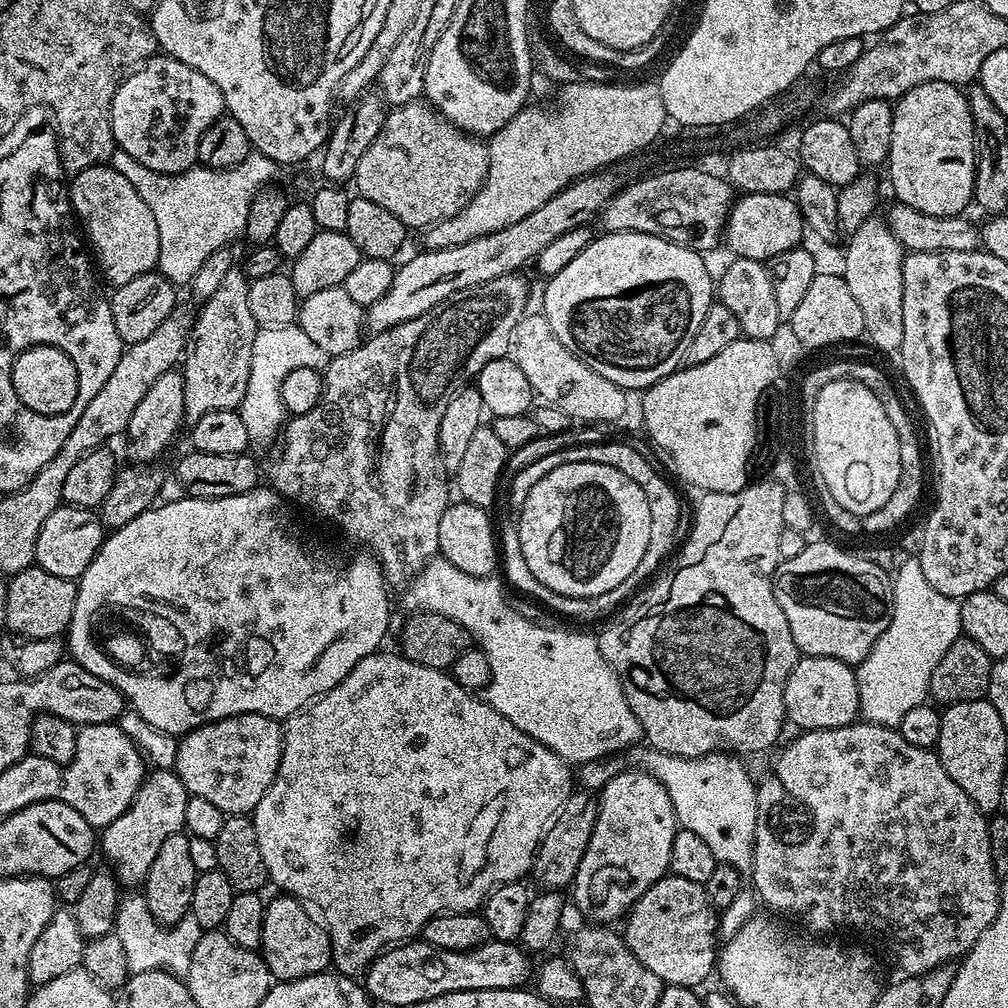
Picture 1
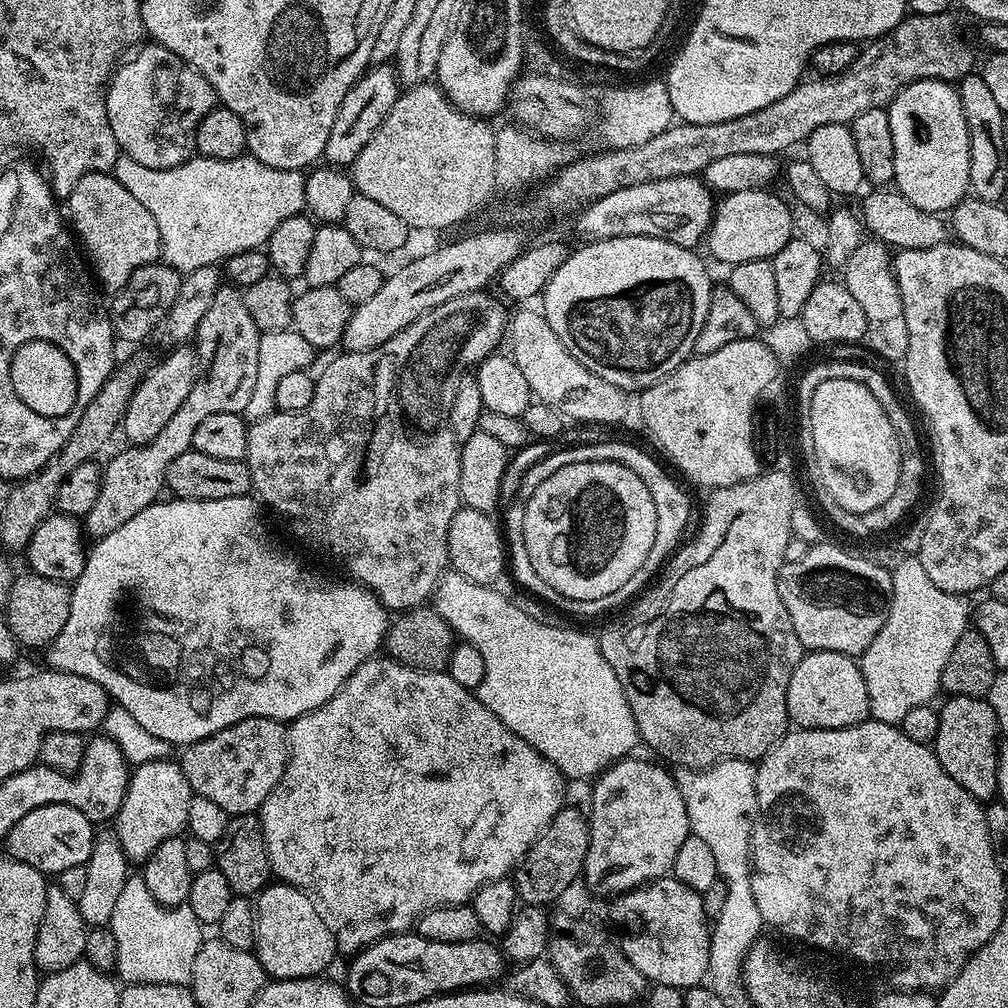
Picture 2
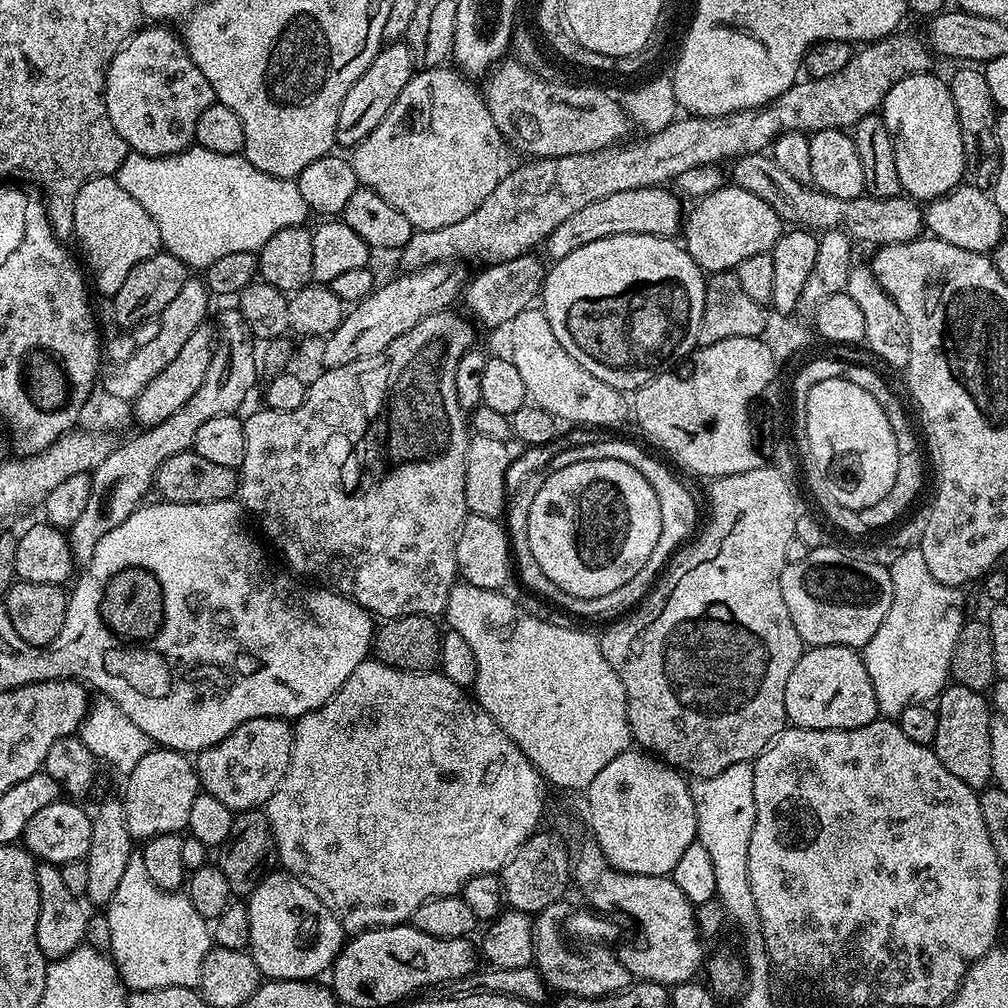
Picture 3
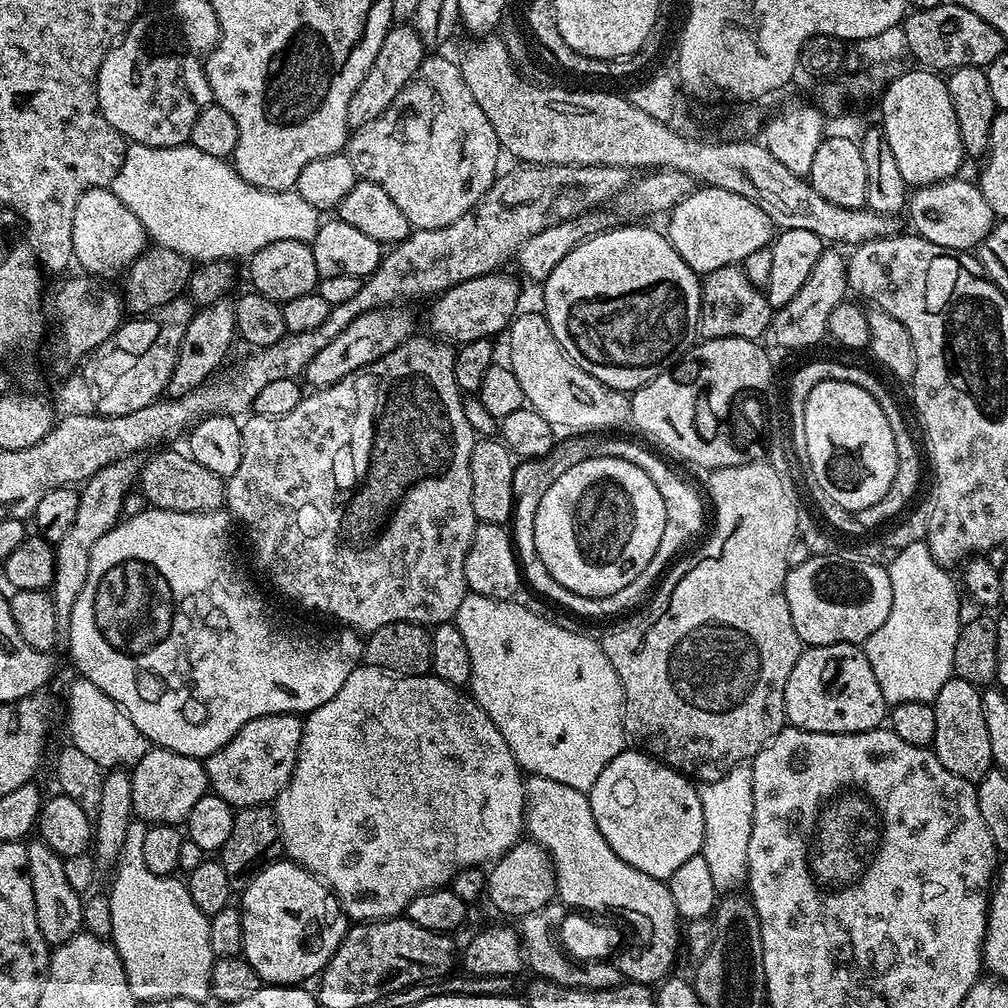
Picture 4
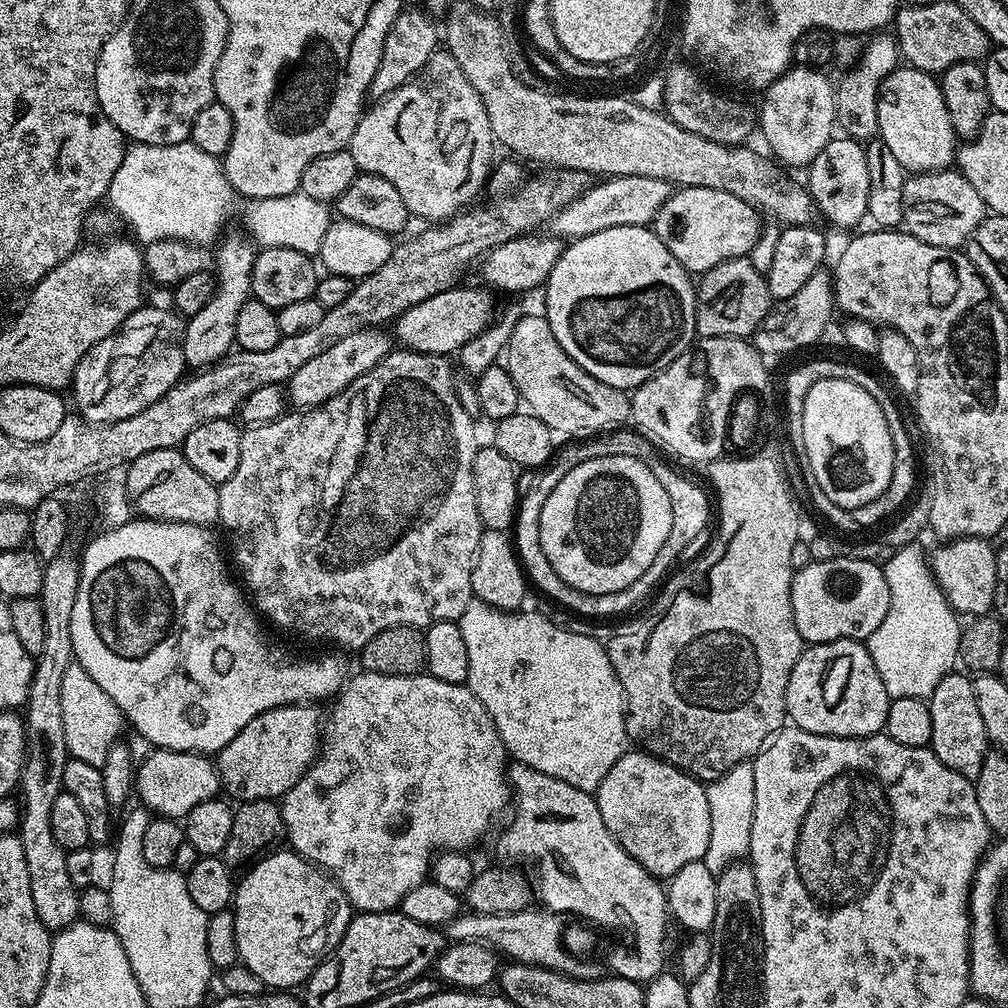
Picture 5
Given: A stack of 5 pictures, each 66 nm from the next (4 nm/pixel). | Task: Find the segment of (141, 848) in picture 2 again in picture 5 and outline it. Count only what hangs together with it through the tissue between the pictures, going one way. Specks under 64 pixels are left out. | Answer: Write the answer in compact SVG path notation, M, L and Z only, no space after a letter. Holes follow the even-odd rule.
M153 750L138 764L135 795L149 813L169 818L182 818L198 806L198 802L217 799L221 791L220 770L207 755L199 752Z

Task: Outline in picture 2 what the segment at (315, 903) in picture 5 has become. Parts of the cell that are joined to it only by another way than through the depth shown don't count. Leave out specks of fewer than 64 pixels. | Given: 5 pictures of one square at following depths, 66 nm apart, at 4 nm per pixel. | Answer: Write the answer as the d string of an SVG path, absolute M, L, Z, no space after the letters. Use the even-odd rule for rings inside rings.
M283 882L269 883L255 897L256 957L272 980L306 980L316 978L332 956L337 955L332 931L322 922L314 902L300 888Z

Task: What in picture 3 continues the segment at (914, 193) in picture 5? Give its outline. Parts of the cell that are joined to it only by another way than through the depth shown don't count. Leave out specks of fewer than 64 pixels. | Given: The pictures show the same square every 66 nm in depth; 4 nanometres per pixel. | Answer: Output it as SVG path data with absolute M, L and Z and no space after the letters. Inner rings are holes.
M957 186L945 196L939 196L924 208L925 229L935 239L950 242L950 246L962 246L962 250L991 253L1000 244L1006 230L1006 218L983 188Z

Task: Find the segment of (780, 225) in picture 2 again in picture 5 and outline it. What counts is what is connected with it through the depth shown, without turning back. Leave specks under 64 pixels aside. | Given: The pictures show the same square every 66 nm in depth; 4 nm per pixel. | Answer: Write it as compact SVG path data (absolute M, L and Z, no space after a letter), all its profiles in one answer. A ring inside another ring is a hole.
M680 188L658 210L654 231L689 274L703 274L722 262L748 256L760 237L760 219L757 209L742 202L742 198L734 198L734 194L726 194L726 190Z

